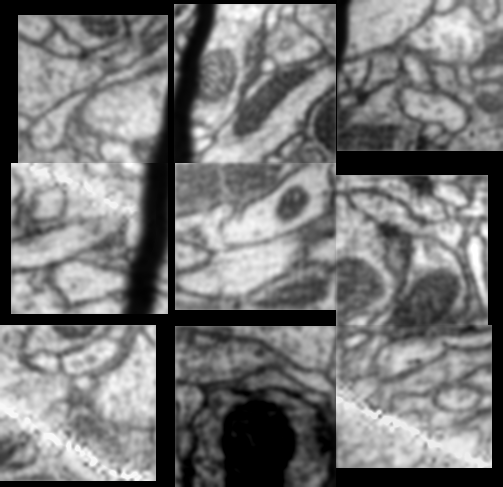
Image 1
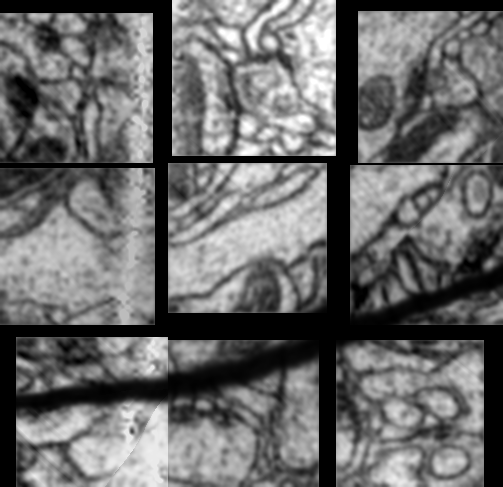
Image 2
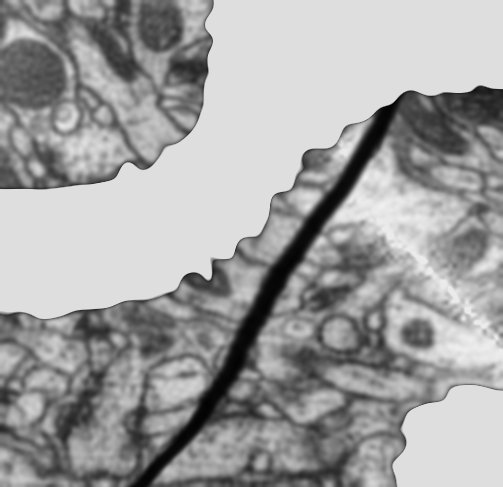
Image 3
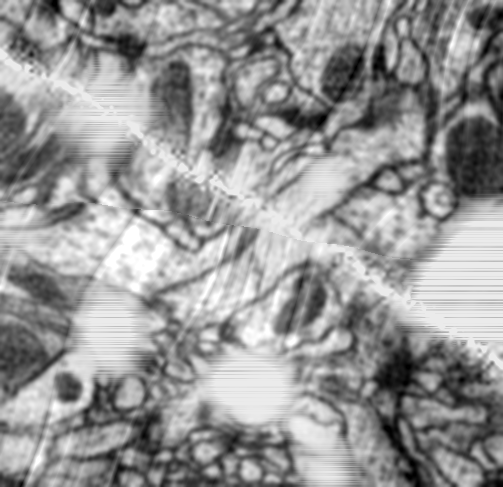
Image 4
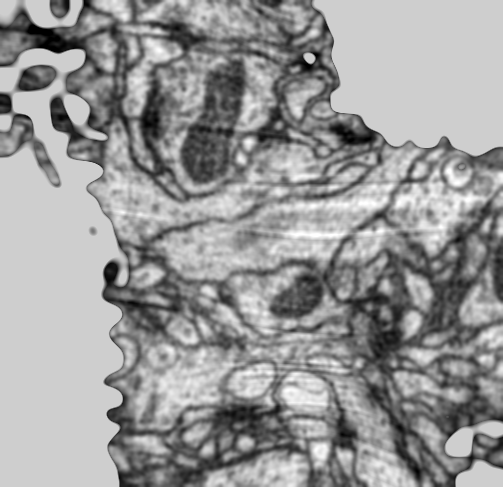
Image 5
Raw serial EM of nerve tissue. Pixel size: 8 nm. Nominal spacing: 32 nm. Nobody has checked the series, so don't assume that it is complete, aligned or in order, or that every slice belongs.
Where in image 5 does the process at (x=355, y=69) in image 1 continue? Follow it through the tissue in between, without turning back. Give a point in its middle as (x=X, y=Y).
(x=344, y=284)

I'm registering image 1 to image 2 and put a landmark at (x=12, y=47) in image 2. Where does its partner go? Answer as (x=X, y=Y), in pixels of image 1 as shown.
(x=386, y=194)

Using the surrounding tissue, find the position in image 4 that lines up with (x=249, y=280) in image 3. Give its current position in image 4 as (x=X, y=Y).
(x=259, y=319)

